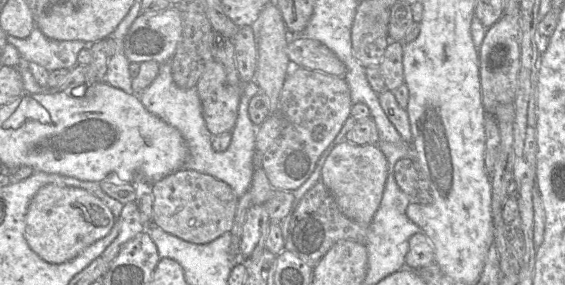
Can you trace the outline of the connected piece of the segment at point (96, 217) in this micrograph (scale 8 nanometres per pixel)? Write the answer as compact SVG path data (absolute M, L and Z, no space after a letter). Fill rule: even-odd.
M48 184L36 193L28 207L24 237L29 247L44 261L61 264L74 259L109 234L115 222L112 211L90 192Z

